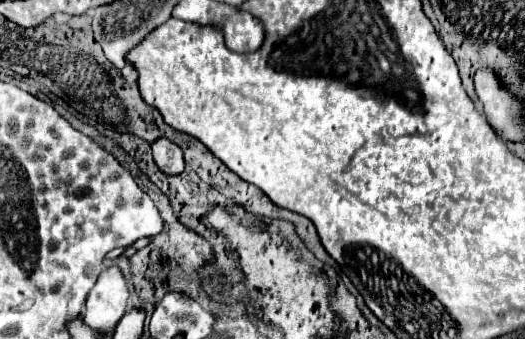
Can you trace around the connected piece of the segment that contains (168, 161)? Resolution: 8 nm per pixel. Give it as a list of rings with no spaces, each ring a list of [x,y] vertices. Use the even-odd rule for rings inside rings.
[[[159,139],[153,145],[153,161],[157,163],[157,167],[165,173],[165,175],[179,175],[183,173],[183,153],[181,149],[171,143],[169,139]]]

